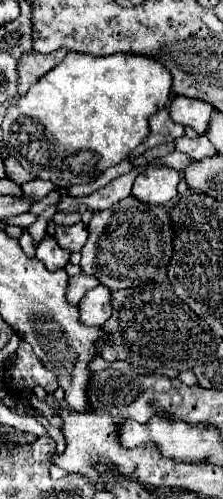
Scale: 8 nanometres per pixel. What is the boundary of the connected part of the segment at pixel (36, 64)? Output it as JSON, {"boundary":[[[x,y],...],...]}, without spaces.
{"boundary":[[[56,50],[52,54],[38,54],[38,52],[26,52],[18,62],[18,94],[26,94],[32,84],[38,82],[48,70],[52,70],[56,64],[64,60],[68,52]]]}

